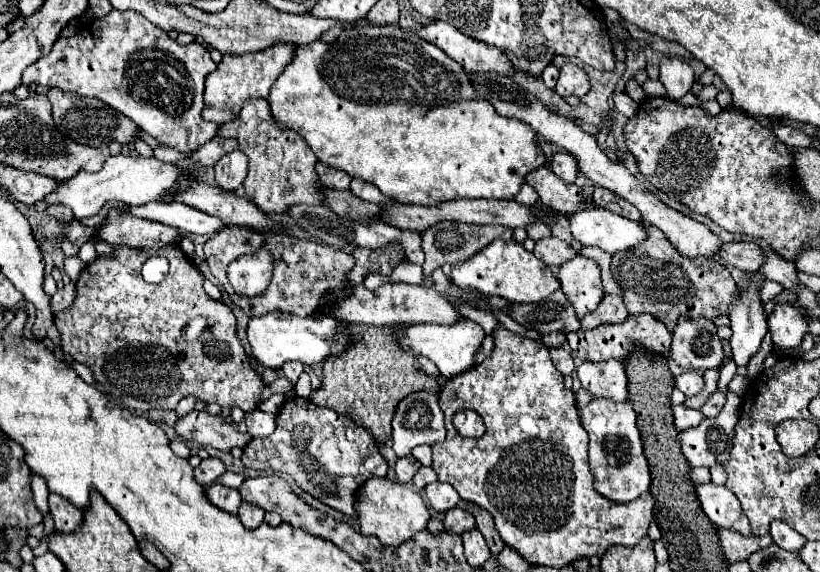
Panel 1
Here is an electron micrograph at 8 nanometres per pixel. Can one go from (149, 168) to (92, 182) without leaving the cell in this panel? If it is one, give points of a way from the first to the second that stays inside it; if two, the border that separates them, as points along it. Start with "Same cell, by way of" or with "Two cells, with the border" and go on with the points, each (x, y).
Same cell, by way of (93, 187)

